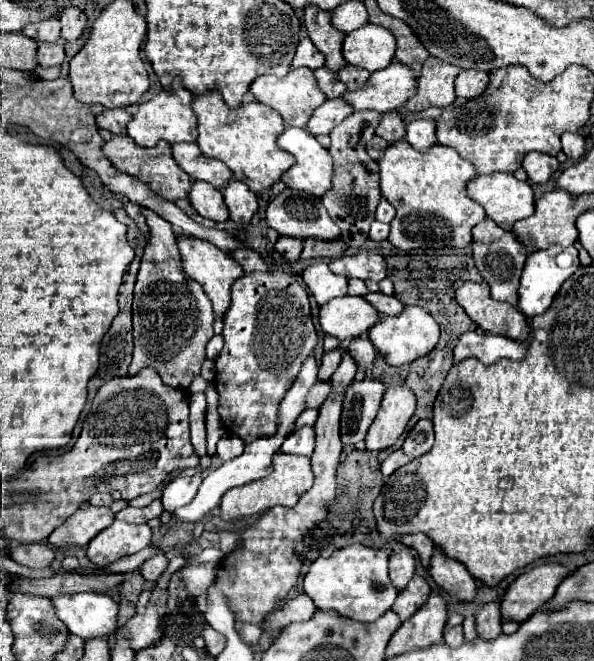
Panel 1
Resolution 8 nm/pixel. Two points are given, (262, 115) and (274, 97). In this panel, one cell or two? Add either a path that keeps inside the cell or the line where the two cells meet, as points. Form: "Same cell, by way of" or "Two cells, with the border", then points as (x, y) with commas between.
Two cells, with the border (257, 100), (275, 109), (275, 111), (277, 111), (277, 113), (279, 113), (279, 115), (281, 115), (281, 117), (283, 118), (284, 124), (286, 126)

